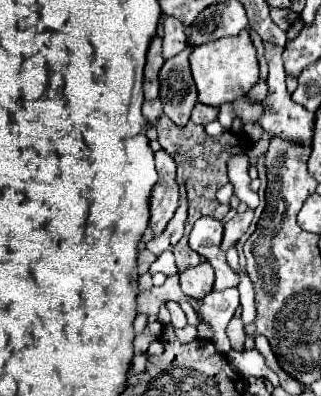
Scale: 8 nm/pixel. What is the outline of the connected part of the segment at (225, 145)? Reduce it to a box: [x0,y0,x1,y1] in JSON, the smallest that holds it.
[157,116,251,272]

